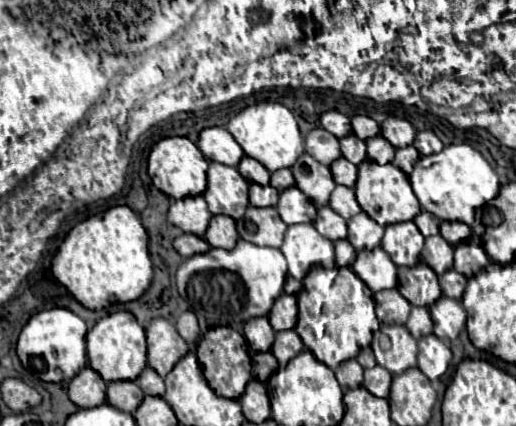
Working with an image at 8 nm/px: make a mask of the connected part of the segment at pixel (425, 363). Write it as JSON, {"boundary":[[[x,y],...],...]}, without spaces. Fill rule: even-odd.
{"boundary":[[[425,335],[419,339],[419,369],[429,377],[441,377],[451,363],[451,349],[435,335]]]}

